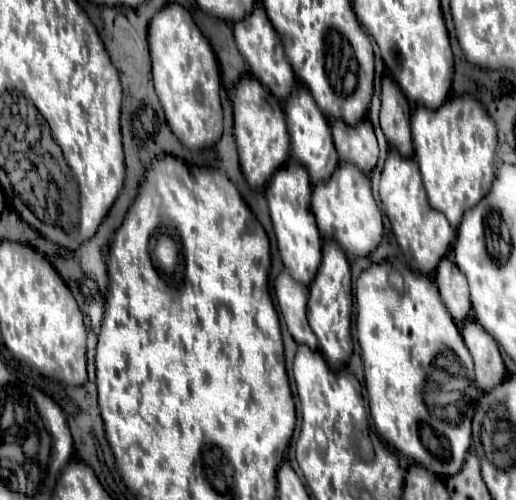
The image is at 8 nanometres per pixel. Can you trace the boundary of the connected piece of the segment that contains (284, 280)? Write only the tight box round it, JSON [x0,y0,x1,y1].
[274,271,318,349]

